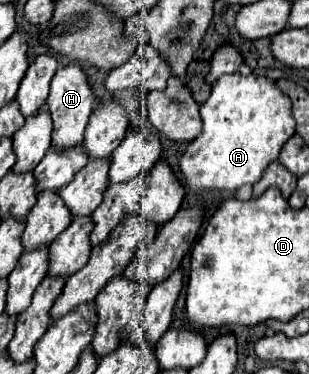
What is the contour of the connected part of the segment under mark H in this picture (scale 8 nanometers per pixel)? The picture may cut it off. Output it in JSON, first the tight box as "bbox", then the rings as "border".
{"bbox":[48,64,96,148],"border":[[[68,64],[68,66],[62,66],[60,70],[56,70],[56,76],[52,78],[52,86],[50,86],[50,96],[48,96],[50,114],[54,120],[54,130],[52,130],[54,146],[68,148],[68,146],[82,144],[84,130],[88,126],[88,118],[94,110],[94,102],[96,102],[96,94],[92,90],[92,86],[88,84],[88,76],[80,64]]]}

